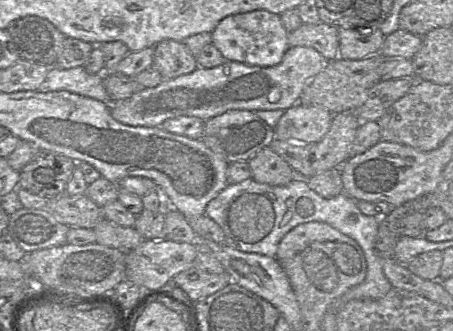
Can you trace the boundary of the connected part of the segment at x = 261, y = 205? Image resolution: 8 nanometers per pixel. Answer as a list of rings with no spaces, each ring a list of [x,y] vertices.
[[[294,171],[294,180],[285,186],[271,186],[254,179],[227,185],[214,199],[209,201],[205,215],[215,221],[224,232],[224,244],[235,250],[275,257],[282,238],[299,224],[324,222],[354,239],[361,247],[367,263],[364,281],[349,289],[337,300],[342,307],[353,299],[381,299],[392,285],[386,277],[382,259],[375,250],[380,218],[364,215],[357,202],[344,191],[332,198],[324,198],[310,189],[307,179]]]

